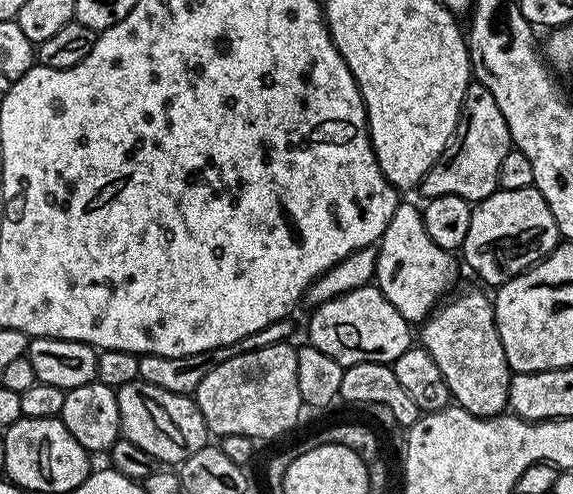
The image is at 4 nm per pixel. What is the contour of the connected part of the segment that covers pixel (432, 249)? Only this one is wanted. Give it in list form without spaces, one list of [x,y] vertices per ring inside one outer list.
[[[400,203],[396,207],[392,219],[388,219],[388,227],[382,232],[382,240],[377,242],[376,252],[378,262],[374,268],[374,281],[377,289],[385,295],[388,303],[392,303],[392,307],[396,307],[396,311],[400,311],[400,315],[404,315],[406,321],[425,321],[447,296],[446,288],[454,281],[454,261],[450,258],[453,257],[451,250],[436,247],[436,243],[432,243],[432,238],[428,236],[428,231],[424,231],[422,210],[417,204],[414,206]]]

